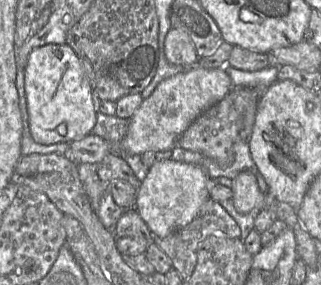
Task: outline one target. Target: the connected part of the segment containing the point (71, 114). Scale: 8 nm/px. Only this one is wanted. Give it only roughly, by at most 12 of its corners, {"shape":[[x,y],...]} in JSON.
{"shape":[[67,43],[24,70],[36,143],[71,143],[96,124],[92,89]]}

